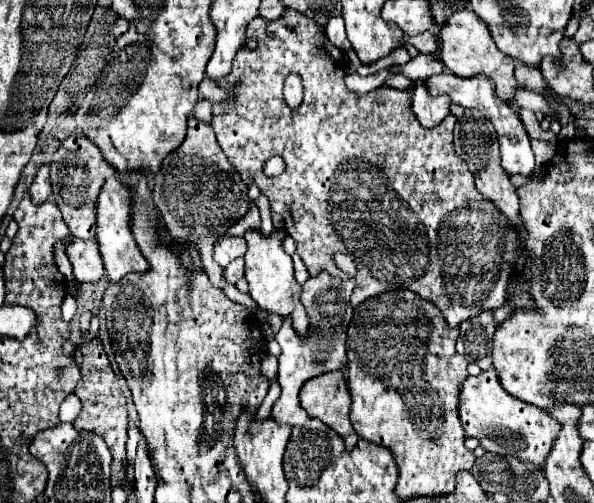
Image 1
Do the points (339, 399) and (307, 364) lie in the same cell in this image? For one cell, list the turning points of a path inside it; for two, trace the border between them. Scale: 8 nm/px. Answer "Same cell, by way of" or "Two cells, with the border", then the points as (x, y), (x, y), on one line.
Two cells, with the border (308, 417), (300, 402), (300, 392), (303, 385), (313, 377), (323, 375), (323, 373), (330, 373), (336, 370), (346, 371)

